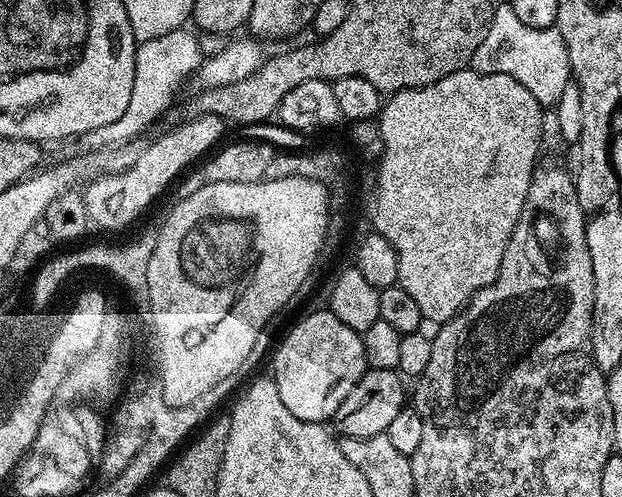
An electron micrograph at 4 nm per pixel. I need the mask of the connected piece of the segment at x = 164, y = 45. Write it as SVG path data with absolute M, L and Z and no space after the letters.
M181 28L174 32L166 32L166 36L157 36L155 40L146 40L136 47L134 60L134 89L130 91L130 104L126 104L126 112L114 124L106 124L106 128L98 128L94 132L80 134L77 138L67 139L63 143L65 157L89 154L93 150L106 150L113 146L131 143L142 133L164 109L167 111L168 90L176 90L180 81L195 73L202 61L199 52L197 35L191 29Z

